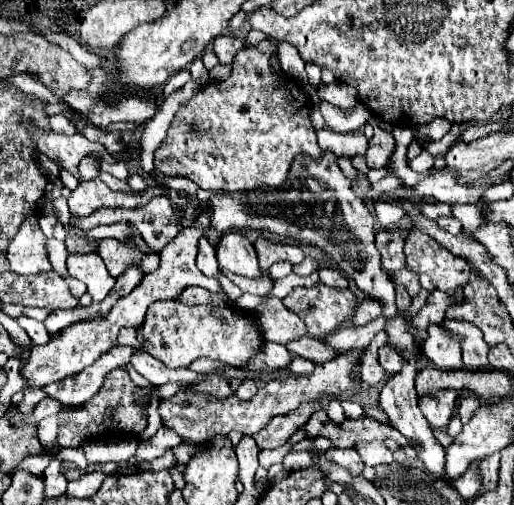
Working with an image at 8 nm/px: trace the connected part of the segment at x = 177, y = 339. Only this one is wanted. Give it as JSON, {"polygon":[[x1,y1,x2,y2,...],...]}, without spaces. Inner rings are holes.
{"polygon":[[179,299,151,303,145,315,145,323,139,327,137,339,143,351,153,355,167,367,189,367,189,363,197,357,219,359,231,365,245,365,263,347,263,333,253,313,245,311,243,317,243,311,231,307,189,307]]}

